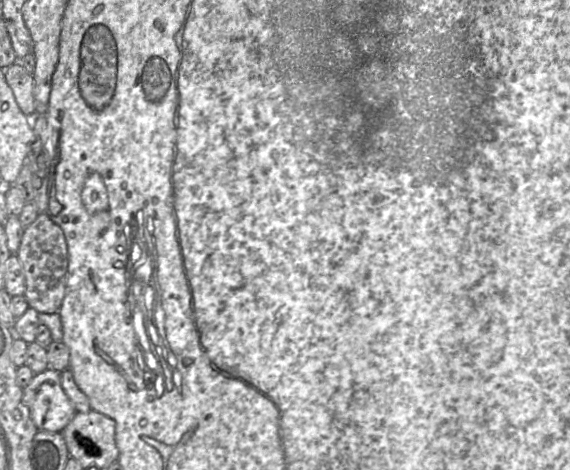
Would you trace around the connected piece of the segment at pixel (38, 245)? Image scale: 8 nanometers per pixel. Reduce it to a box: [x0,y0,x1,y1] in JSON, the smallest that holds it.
[16,213,68,313]

